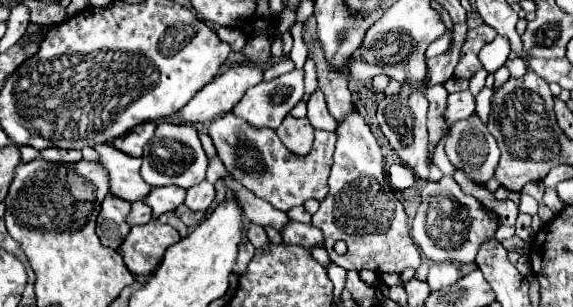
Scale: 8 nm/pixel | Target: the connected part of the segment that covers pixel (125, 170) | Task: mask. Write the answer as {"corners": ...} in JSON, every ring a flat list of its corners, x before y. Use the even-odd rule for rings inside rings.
{"corners":[[109,143,107,145,95,145,95,151,101,155,99,163,103,163,109,171,109,177,111,177,109,191,115,197,121,197,121,199,131,201,131,203,147,197,151,187,139,175,141,159,119,153]]}

